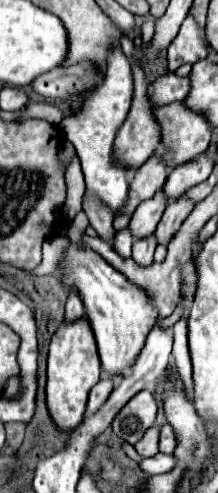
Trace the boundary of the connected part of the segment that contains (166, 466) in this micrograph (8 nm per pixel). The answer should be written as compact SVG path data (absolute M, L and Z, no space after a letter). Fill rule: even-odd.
M154 455L150 459L144 459L140 463L140 469L146 473L146 475L160 475L160 473L166 473L166 471L172 471L172 467L176 465L176 459L174 455Z

